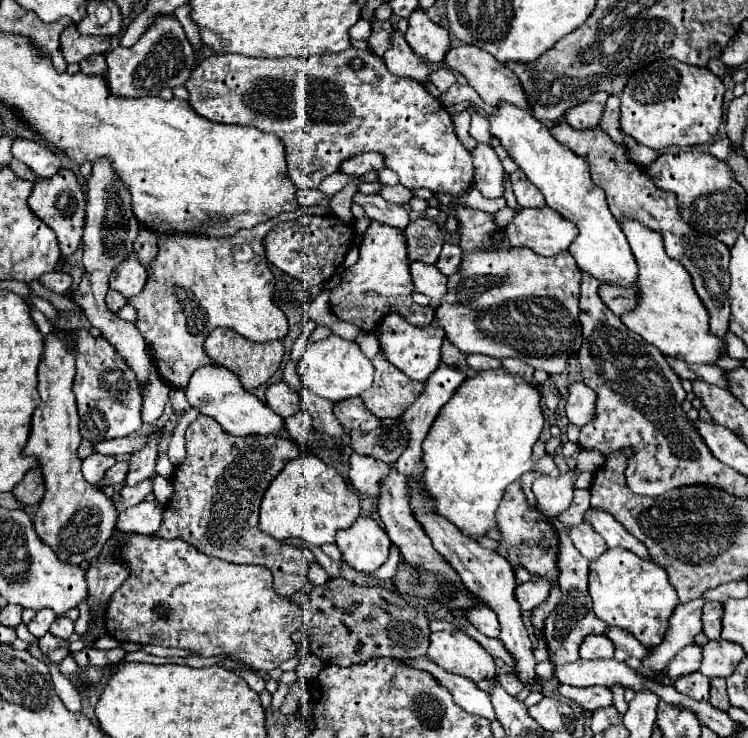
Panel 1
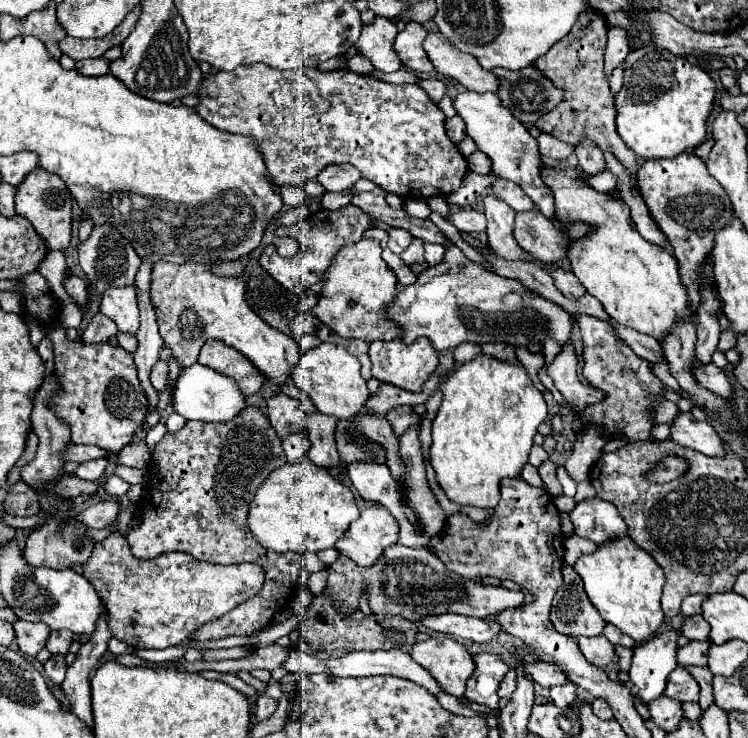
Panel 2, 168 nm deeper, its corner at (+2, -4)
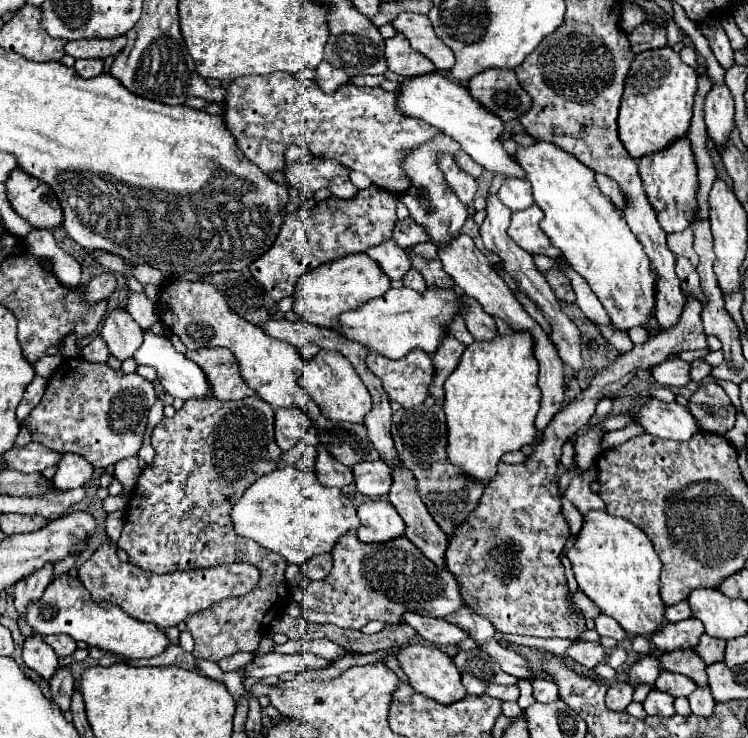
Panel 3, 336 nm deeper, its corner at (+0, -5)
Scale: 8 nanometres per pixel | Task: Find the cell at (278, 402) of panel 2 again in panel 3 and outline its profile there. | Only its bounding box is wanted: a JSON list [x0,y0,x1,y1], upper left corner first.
[275,408,309,450]

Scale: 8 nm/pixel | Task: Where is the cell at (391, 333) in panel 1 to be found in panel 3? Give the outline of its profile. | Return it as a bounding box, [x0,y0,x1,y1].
[365,350,433,408]

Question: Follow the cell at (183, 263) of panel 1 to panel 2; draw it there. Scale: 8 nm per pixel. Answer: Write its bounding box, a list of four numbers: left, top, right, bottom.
[151,261,299,387]

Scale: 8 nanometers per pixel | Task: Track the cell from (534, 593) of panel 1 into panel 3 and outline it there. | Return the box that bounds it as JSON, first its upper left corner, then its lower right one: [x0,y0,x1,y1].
[303,530,465,630]

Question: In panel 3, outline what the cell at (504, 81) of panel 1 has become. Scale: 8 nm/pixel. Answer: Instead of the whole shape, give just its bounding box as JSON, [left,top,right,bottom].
[391,12,453,70]

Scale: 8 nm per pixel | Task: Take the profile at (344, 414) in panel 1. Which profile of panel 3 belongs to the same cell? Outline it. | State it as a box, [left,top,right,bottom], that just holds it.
[389,466,447,568]

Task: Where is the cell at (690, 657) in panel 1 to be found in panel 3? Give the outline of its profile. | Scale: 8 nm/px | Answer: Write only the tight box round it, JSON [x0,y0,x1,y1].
[695,634,727,664]

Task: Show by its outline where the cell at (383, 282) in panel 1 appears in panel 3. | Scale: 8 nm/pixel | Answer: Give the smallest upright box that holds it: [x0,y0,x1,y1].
[295,254,391,328]

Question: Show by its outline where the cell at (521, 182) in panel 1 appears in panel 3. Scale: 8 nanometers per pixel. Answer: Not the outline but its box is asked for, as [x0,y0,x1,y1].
[499,178,531,210]

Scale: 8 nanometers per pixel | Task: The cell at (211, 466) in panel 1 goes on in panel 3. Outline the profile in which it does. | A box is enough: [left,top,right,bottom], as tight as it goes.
[119,396,289,662]

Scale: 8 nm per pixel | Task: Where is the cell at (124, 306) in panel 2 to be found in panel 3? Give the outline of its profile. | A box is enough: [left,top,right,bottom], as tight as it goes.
[101,310,143,362]

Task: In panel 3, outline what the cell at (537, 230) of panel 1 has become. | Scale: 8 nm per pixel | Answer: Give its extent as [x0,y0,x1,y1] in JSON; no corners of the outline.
[507,206,559,258]

